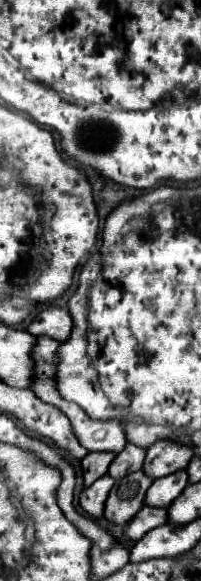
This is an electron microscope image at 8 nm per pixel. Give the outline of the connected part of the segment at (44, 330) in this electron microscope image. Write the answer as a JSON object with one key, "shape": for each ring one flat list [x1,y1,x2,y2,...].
{"shape":[[44,307,38,315,38,319,34,319,30,325,28,325,28,331,32,335,48,335,56,341,64,341,68,339,70,331,72,331,72,317,66,309,62,307]]}

